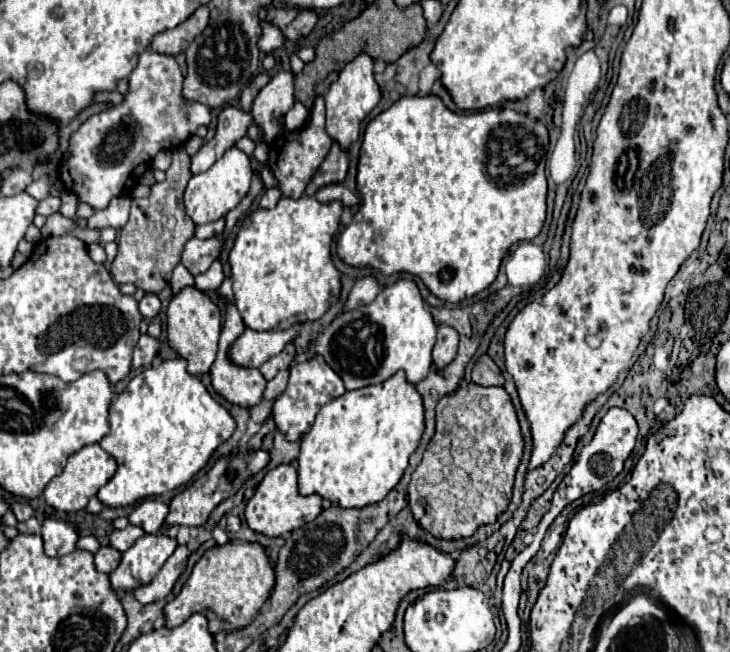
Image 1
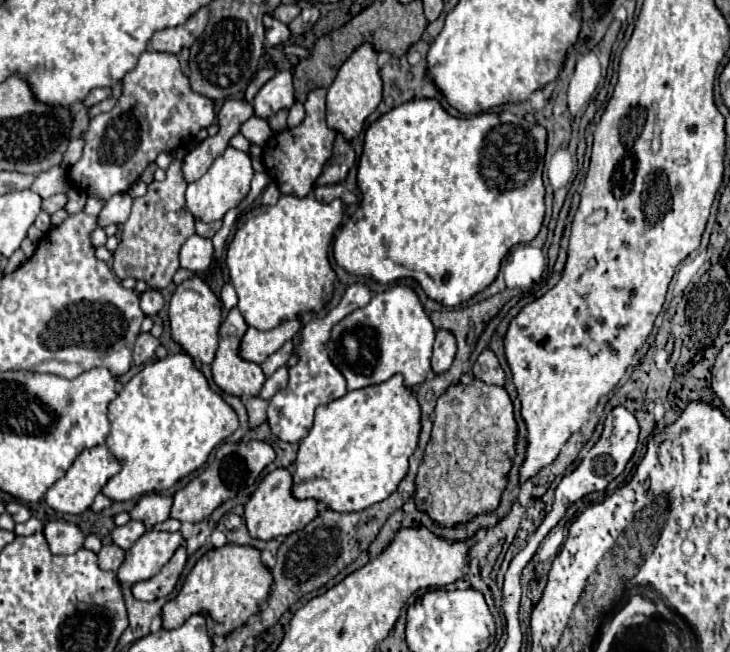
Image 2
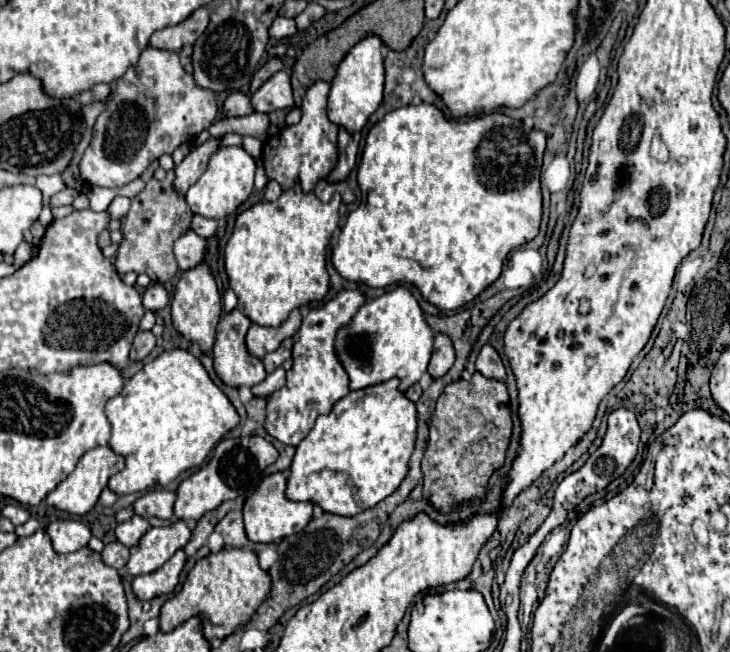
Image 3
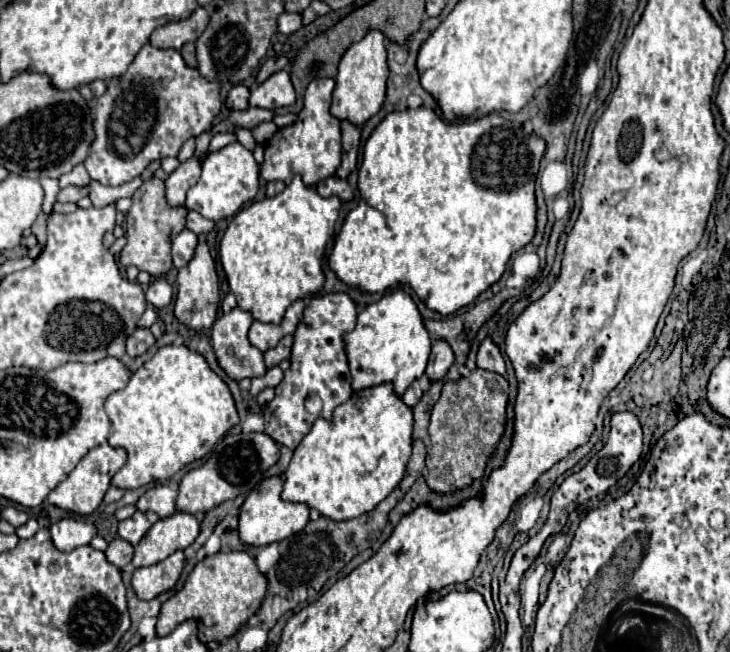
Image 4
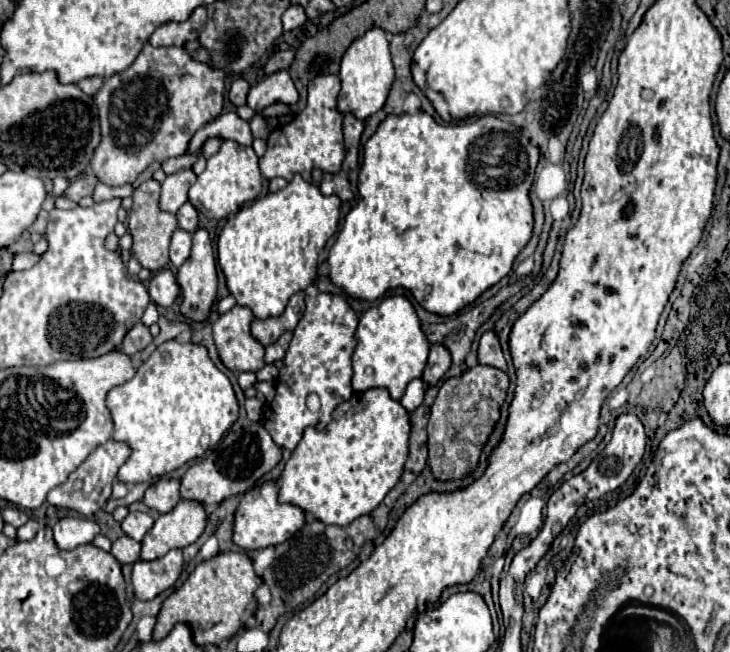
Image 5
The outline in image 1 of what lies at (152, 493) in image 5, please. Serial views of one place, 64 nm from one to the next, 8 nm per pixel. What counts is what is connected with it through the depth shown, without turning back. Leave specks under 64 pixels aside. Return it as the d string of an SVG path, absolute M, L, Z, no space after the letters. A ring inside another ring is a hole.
M148 498L136 506L136 510L128 516L128 520L132 524L144 528L146 534L152 534L152 532L160 530L166 516L168 516L168 506L160 500Z

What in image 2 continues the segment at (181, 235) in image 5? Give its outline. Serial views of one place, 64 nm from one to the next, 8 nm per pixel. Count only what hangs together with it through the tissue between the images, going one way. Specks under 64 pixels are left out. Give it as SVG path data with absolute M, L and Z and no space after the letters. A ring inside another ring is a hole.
M194 234L184 242L180 250L180 266L194 274L202 274L208 270L212 262L212 254L214 254L212 240Z

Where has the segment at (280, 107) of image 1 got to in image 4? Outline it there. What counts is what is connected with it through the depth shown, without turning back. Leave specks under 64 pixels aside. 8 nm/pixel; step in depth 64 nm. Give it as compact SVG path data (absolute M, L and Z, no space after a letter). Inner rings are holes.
M286 70L272 74L266 82L256 86L250 94L250 106L266 108L266 110L274 110L278 106L290 106L294 104L294 100L296 100L294 86Z

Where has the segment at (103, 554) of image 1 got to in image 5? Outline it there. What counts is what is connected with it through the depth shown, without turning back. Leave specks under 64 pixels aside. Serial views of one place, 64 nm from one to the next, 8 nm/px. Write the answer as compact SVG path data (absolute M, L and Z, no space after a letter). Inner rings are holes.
M120 536L114 544L112 544L112 550L110 554L120 562L120 564L134 564L140 556L140 544L134 542L132 538L128 536Z

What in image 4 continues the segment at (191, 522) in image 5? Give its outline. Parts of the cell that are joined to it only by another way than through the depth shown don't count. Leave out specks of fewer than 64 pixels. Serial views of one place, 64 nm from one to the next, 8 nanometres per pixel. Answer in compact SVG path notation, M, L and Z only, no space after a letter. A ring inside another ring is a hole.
M176 512L170 518L158 520L146 534L140 544L134 546L132 566L152 566L166 560L172 552L184 550L190 546L200 532L200 522L196 516L186 512Z

